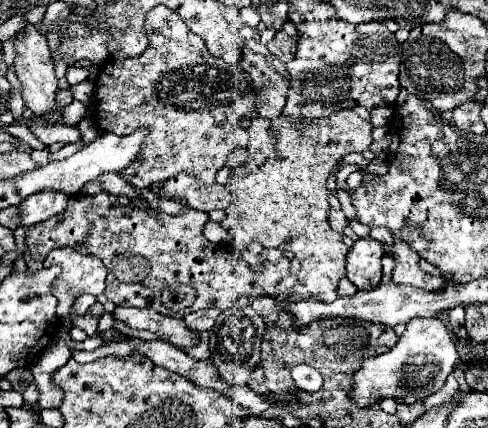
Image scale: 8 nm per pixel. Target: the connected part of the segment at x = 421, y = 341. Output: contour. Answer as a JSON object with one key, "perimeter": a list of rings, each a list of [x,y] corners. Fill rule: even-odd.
{"perimeter":[[[434,317],[412,319],[406,325],[404,335],[398,339],[398,343],[390,351],[362,361],[360,369],[354,373],[354,379],[352,379],[350,399],[356,407],[372,407],[386,397],[392,397],[392,399],[398,399],[400,403],[412,405],[416,401],[426,399],[432,393],[428,393],[428,391],[424,393],[424,389],[422,391],[408,389],[408,377],[438,379],[438,381],[446,383],[446,377],[454,371],[458,361],[460,361],[460,355],[456,351],[456,345],[440,319],[434,319]]]}

